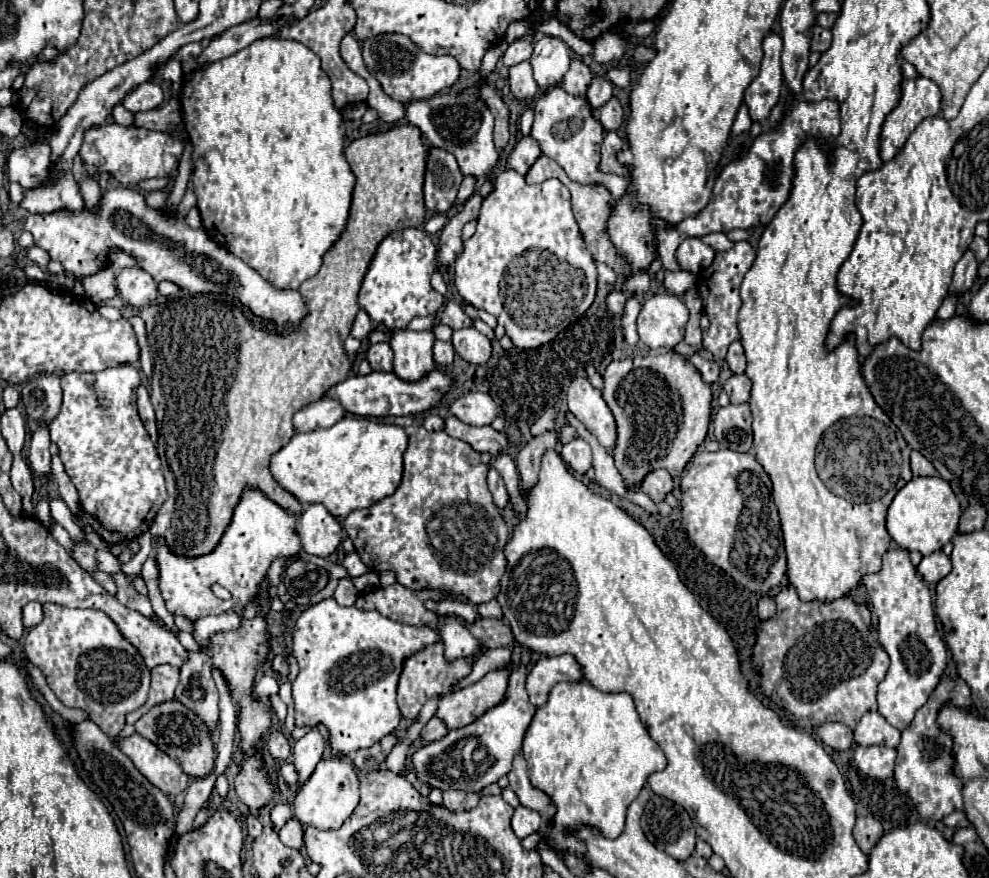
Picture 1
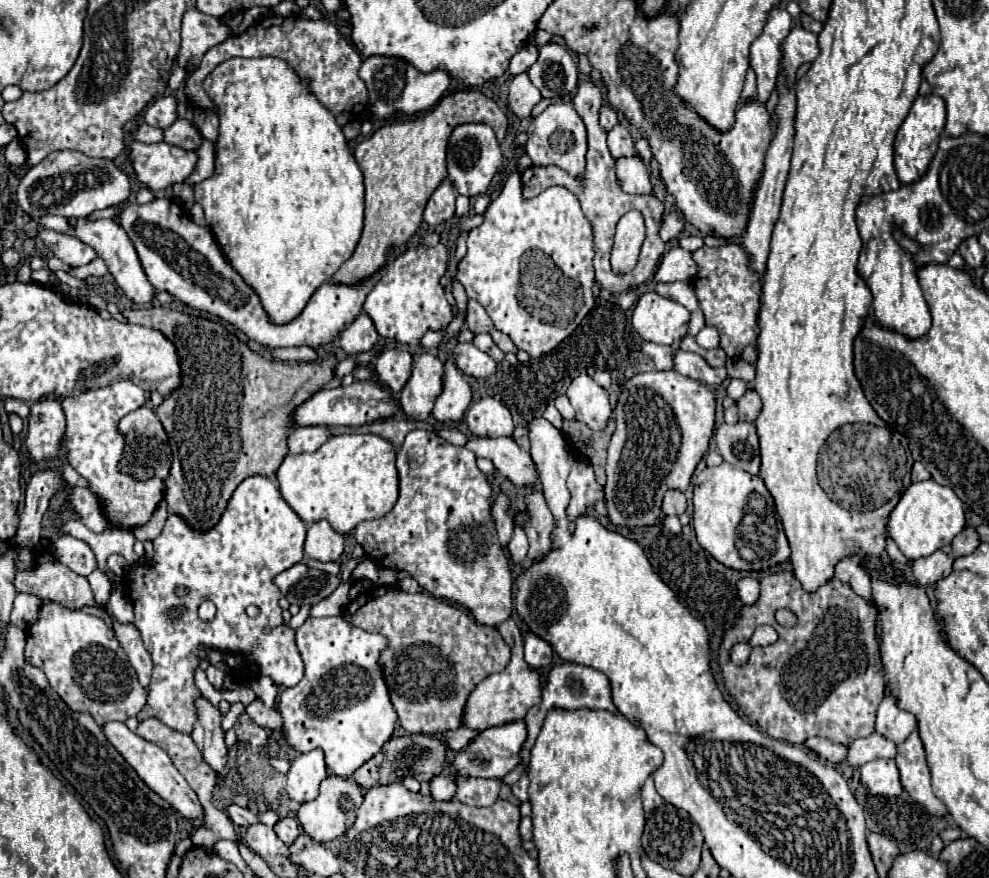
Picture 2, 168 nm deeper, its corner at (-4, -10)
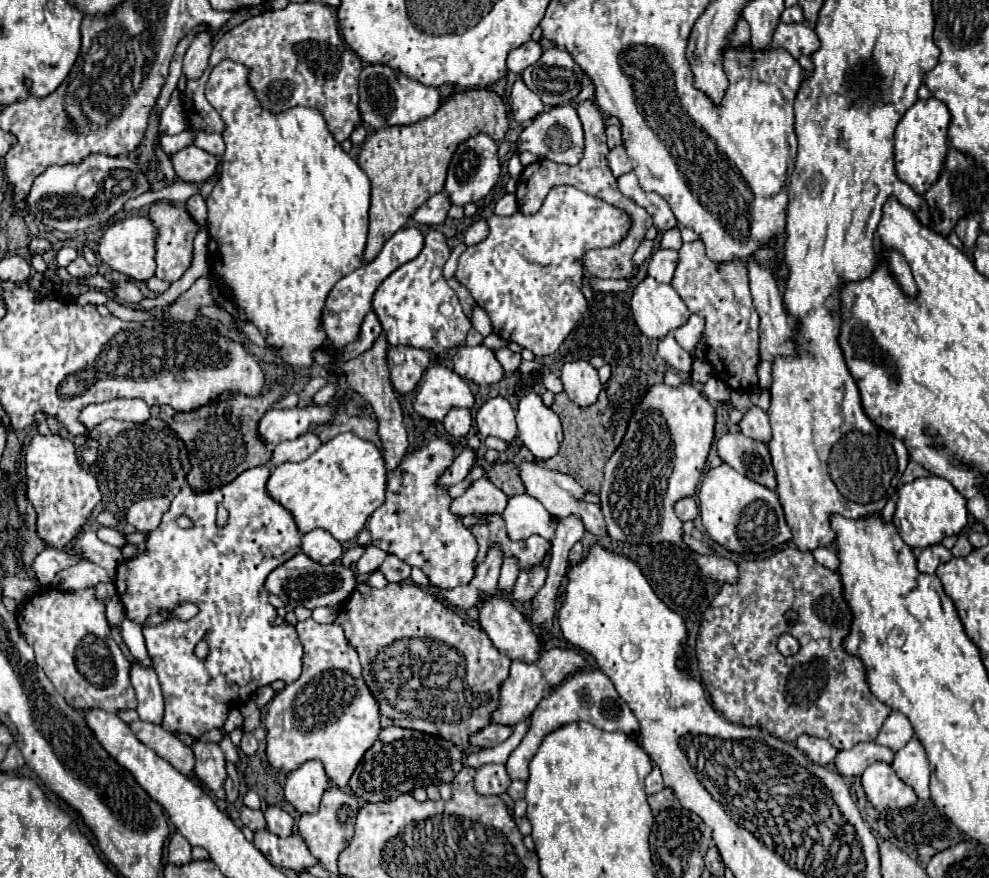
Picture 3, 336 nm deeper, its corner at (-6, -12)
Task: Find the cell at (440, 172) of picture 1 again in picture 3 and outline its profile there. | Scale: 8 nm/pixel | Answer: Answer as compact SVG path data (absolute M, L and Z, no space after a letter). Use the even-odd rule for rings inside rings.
M444 192L440 194L434 194L430 196L422 206L416 208L416 212L412 214L412 220L416 224L426 224L426 226L432 226L432 224L442 224L448 210L450 210L450 200Z

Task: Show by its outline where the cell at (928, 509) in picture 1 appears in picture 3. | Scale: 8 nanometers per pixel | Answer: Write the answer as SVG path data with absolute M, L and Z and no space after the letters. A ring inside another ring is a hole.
M924 476L916 478L914 482L904 484L898 490L898 506L894 514L894 524L902 536L902 540L910 548L926 548L932 544L942 542L946 536L958 534L966 526L968 510L964 496L944 478L940 476Z

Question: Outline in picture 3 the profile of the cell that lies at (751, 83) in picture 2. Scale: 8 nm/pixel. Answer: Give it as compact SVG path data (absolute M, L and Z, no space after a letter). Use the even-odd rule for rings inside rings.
M740 16L734 31L730 35L730 44L734 48L742 48L750 42L750 29L745 19Z

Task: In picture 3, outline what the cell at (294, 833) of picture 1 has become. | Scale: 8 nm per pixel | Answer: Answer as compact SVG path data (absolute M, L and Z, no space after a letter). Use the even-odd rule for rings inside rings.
M268 806L264 810L266 814L266 824L268 824L268 830L272 834L278 834L278 836L290 836L292 834L292 826L294 826L294 818L288 814L288 810L284 810L282 806Z

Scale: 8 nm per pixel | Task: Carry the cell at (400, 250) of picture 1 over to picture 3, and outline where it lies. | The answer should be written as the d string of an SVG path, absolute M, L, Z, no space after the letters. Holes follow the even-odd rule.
M430 230L424 236L422 252L394 270L376 290L372 308L378 314L382 328L392 346L412 346L430 350L436 358L446 358L446 354L466 342L466 334L472 328L470 318L462 312L456 292L446 284L442 268L450 256L446 238L438 230Z

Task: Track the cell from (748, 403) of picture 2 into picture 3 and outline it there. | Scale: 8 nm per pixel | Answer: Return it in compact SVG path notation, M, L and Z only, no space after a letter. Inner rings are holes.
M752 406L740 422L740 432L746 434L752 440L768 444L770 438L772 438L772 428L770 428L770 422L768 422L768 414L764 410L760 410L758 406Z

